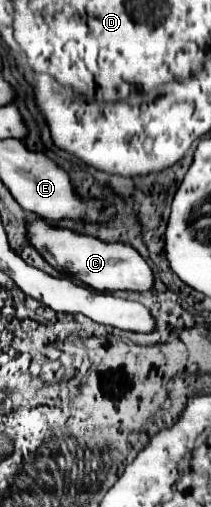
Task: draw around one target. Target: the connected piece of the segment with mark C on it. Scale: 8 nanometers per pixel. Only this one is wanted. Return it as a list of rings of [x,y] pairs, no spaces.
[[[41,216],[27,218],[27,240],[29,244],[61,274],[71,276],[87,284],[93,290],[113,292],[113,290],[149,290],[153,284],[151,266],[127,244],[107,244],[93,236],[79,234],[67,228],[57,228]]]

